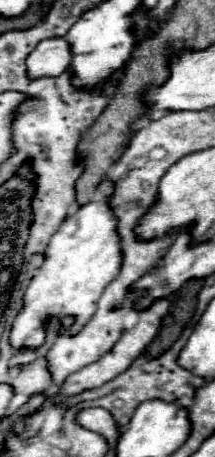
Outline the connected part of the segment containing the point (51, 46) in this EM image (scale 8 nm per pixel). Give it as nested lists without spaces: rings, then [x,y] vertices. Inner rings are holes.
[[[48,38],[34,48],[34,52],[26,58],[26,66],[30,76],[58,76],[72,62],[72,50],[66,38]]]

